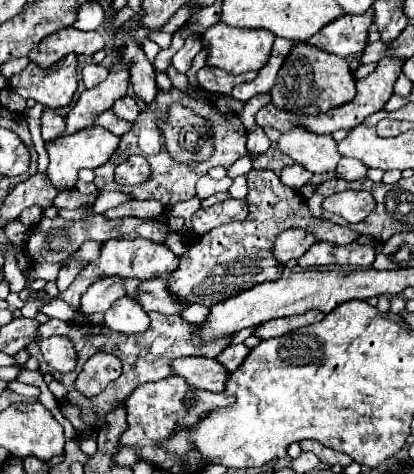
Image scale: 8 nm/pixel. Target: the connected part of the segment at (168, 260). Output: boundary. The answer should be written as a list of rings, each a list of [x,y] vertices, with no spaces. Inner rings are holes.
[[[135,238],[135,240],[113,240],[113,242],[105,242],[101,246],[101,256],[95,260],[95,262],[89,262],[81,272],[79,276],[75,278],[75,282],[59,294],[59,298],[63,298],[65,302],[69,302],[71,306],[79,306],[79,300],[81,300],[81,294],[97,280],[105,278],[105,276],[121,276],[121,278],[139,278],[139,280],[151,280],[155,276],[161,276],[161,274],[171,274],[175,268],[177,268],[177,262],[179,258],[163,244],[157,244],[157,242],[151,242],[151,240],[145,240],[145,238]]]

